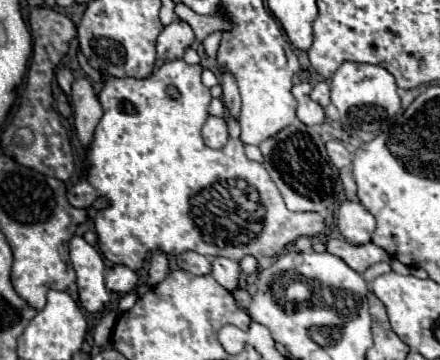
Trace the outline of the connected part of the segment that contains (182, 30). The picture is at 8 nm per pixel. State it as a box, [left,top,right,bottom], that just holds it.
[156,19,194,61]

